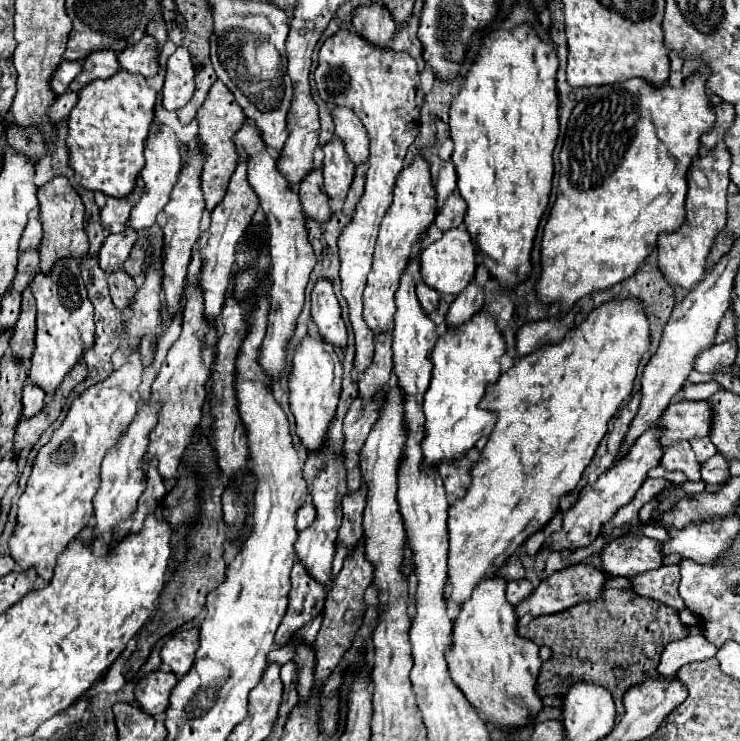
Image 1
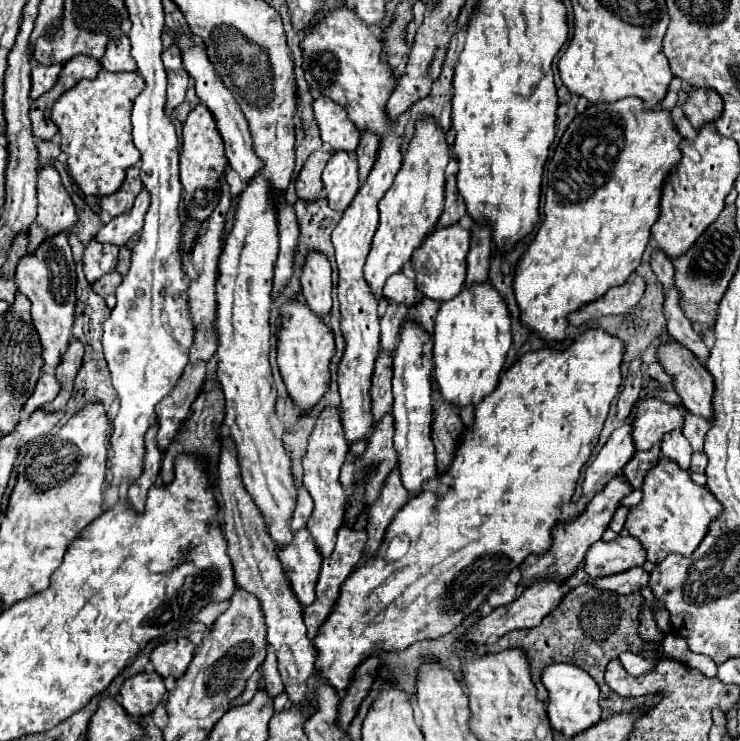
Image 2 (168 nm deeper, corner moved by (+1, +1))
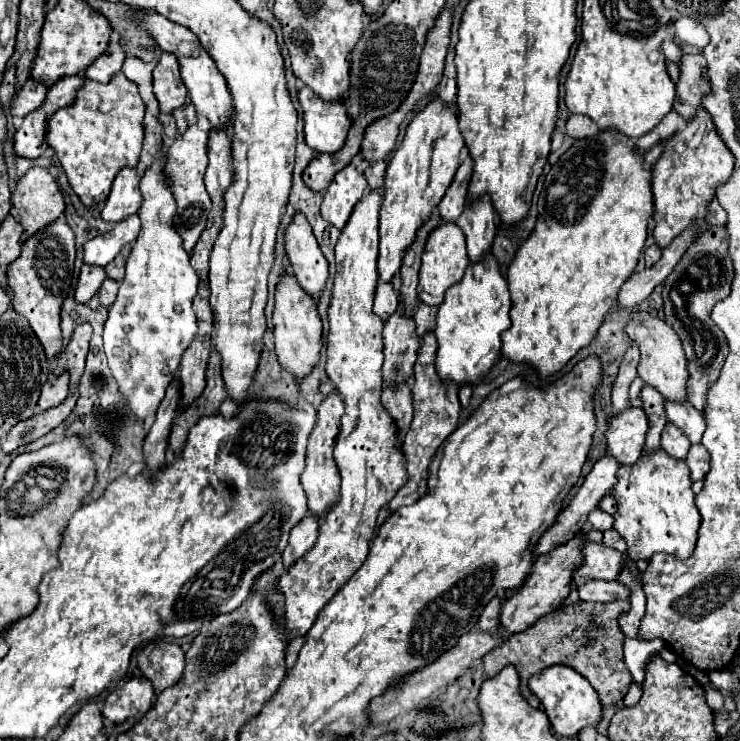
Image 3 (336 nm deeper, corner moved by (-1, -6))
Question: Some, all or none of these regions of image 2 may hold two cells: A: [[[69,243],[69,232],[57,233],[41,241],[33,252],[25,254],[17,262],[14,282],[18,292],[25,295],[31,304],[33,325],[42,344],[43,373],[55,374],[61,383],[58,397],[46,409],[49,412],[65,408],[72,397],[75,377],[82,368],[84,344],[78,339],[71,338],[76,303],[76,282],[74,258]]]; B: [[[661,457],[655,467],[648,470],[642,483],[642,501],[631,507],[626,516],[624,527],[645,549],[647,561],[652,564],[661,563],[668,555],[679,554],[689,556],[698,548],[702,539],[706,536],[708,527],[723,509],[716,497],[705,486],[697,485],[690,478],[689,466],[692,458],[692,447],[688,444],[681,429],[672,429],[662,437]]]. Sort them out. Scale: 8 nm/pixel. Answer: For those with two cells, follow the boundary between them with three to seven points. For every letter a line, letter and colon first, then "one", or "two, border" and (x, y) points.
A: two, border (71, 338), (55, 367), (55, 373)
B: two, border (661, 456), (671, 458), (682, 468), (688, 470)

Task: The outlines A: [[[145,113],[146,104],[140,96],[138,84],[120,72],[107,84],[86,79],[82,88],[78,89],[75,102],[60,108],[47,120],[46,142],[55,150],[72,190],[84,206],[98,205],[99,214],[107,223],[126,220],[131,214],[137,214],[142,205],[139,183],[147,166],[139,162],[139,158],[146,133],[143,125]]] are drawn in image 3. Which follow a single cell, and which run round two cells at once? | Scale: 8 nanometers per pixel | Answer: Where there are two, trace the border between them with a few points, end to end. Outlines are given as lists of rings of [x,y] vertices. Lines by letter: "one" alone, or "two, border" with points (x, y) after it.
A: two, border (139, 163), (132, 167), (124, 167), (115, 176), (105, 201), (99, 206)

